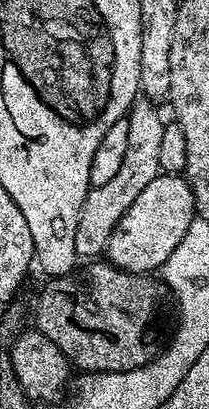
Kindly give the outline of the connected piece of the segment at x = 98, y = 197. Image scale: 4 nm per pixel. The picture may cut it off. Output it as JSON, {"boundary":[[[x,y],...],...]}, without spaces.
{"boundary":[[[139,99],[131,106],[126,118],[129,123],[129,144],[125,146],[125,160],[122,161],[117,175],[109,179],[109,183],[101,183],[87,191],[87,198],[81,207],[81,215],[77,219],[77,255],[80,259],[99,259],[107,252],[109,235],[113,235],[113,227],[133,207],[133,199],[153,183],[161,170],[158,165],[162,131],[165,118],[155,110],[156,102],[151,99]]]}

